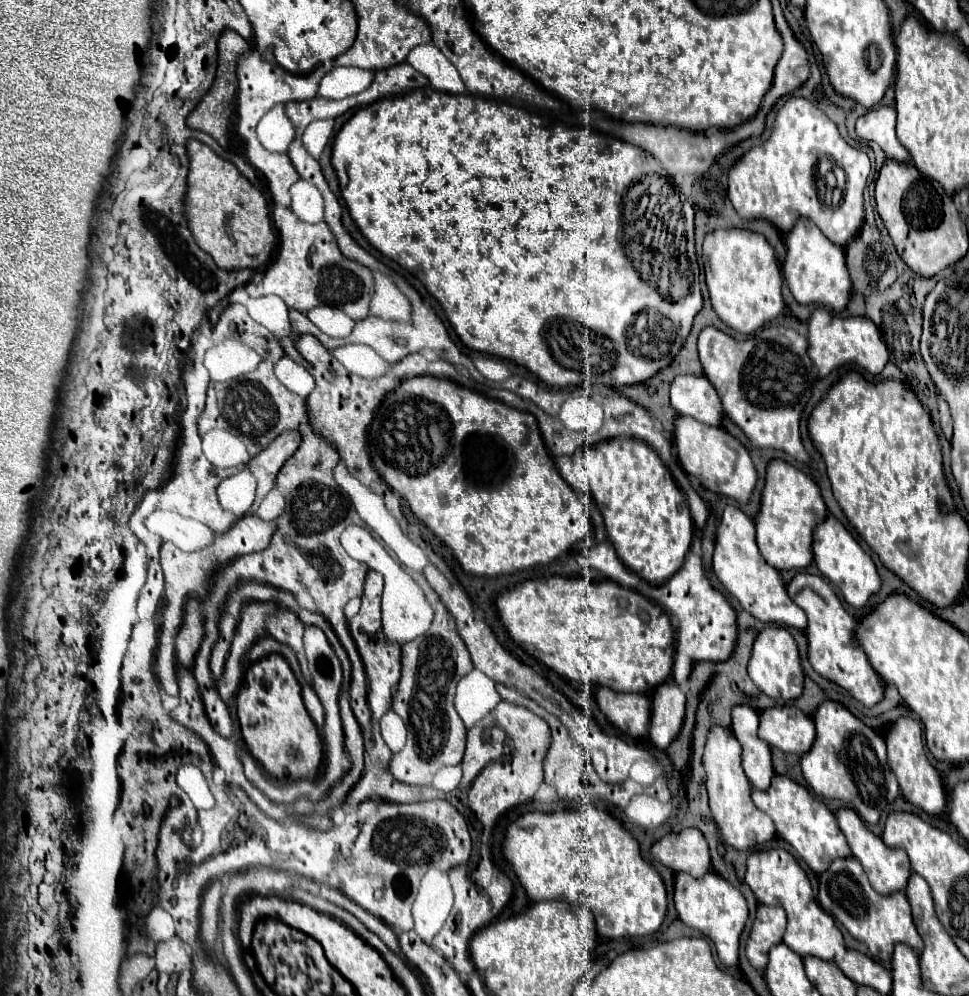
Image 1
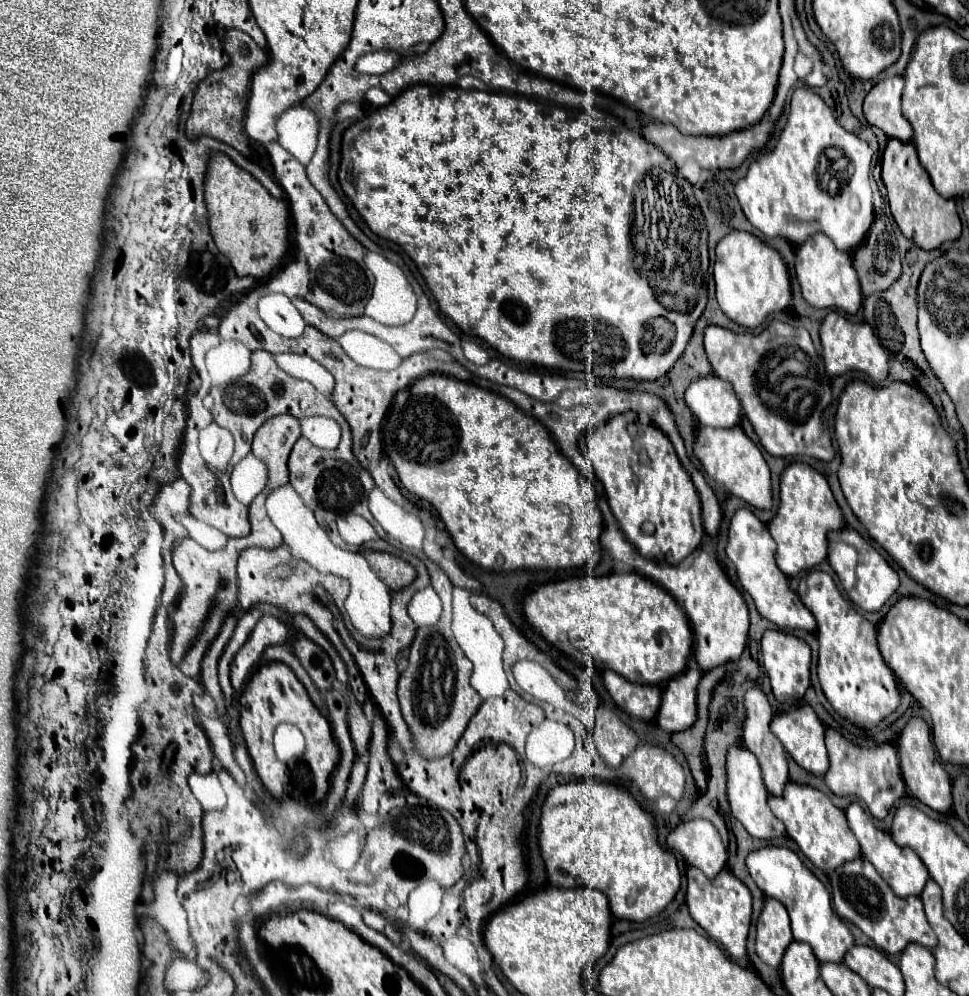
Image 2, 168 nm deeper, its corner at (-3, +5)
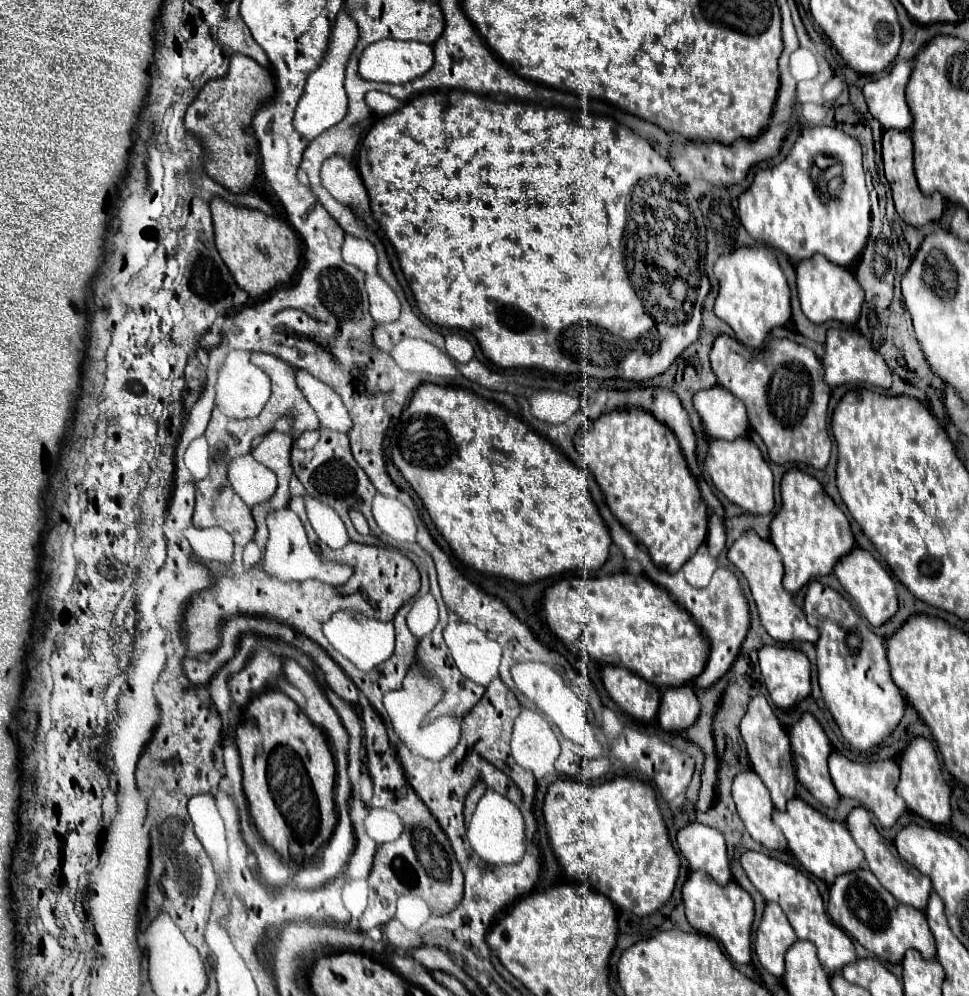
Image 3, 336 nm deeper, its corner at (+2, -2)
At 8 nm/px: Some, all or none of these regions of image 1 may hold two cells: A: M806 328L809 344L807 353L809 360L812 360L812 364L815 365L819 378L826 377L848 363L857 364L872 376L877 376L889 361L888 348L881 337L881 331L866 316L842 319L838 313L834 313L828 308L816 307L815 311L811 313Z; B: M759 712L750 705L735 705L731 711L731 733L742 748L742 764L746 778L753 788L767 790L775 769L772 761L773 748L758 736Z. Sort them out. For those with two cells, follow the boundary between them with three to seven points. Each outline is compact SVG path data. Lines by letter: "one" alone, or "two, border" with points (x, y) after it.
A: one
B: one

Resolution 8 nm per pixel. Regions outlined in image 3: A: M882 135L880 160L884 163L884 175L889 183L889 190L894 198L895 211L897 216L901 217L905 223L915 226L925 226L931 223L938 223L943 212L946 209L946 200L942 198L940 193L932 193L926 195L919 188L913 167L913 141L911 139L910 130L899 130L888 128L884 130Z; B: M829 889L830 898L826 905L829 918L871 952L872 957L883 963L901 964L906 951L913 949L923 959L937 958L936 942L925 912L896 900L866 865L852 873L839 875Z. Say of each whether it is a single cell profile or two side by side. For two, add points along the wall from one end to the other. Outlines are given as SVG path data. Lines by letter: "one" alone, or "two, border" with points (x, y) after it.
A: one
B: one

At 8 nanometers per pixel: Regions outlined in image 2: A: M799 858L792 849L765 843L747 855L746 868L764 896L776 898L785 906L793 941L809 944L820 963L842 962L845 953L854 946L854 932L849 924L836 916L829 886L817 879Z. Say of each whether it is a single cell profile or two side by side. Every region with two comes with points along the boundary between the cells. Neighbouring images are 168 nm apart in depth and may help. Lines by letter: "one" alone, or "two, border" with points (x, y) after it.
A: one

